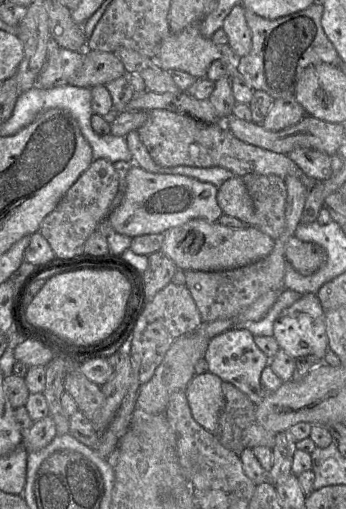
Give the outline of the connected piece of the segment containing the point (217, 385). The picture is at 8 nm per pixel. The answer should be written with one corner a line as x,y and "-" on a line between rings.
210,372
195,375
185,388
194,420
205,430
215,433
225,404
223,381

